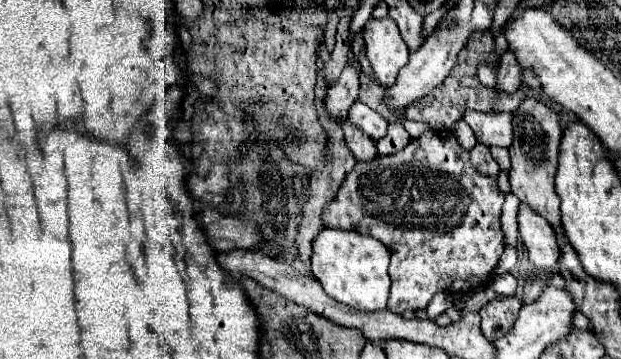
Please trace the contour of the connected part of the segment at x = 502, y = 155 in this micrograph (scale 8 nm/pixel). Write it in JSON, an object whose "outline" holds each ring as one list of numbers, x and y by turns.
{"outline":[[491,148,491,154,495,158,495,162,501,166,501,170,509,172,511,168,511,160,509,160,509,152,505,148]]}

